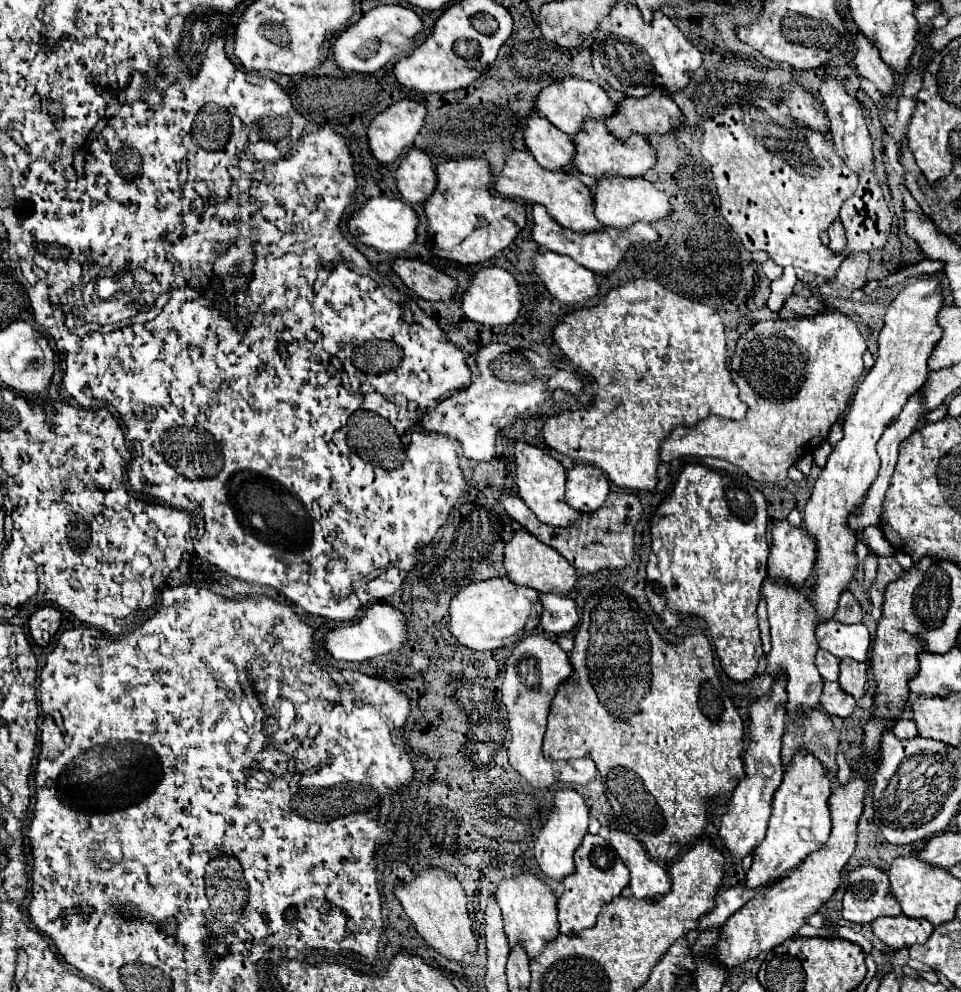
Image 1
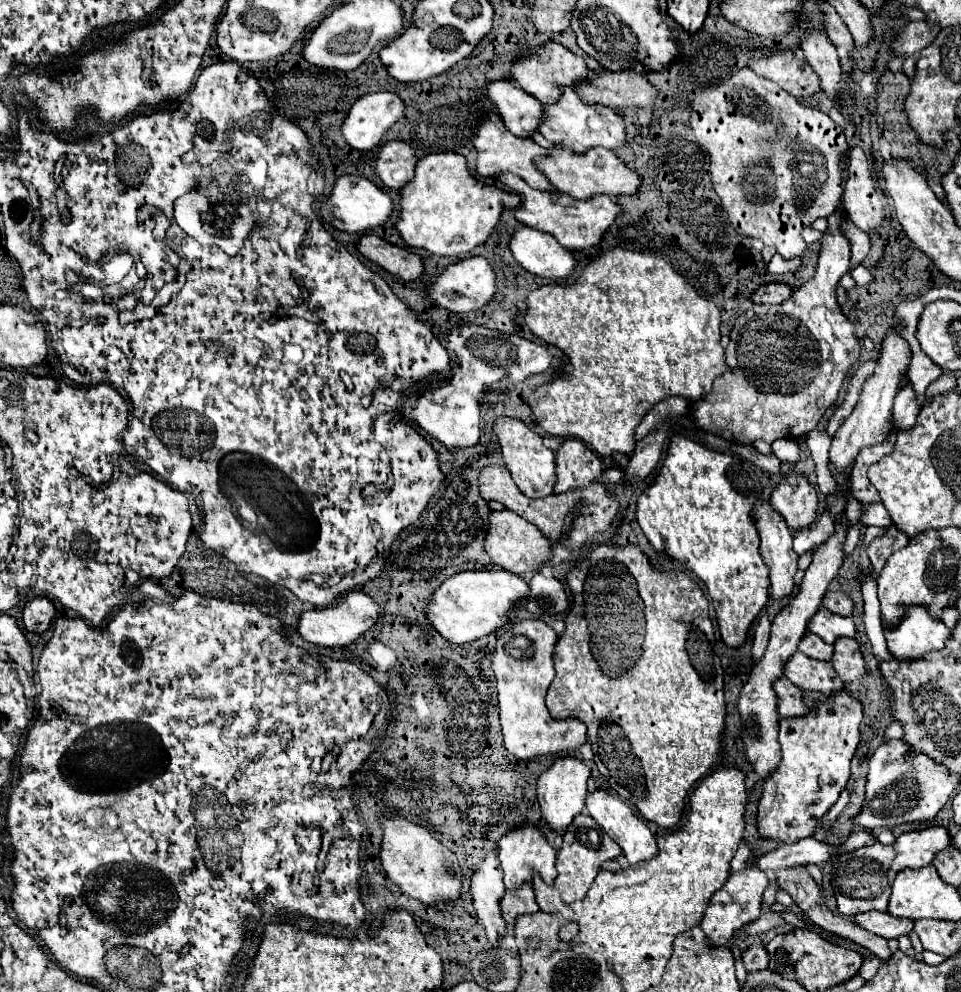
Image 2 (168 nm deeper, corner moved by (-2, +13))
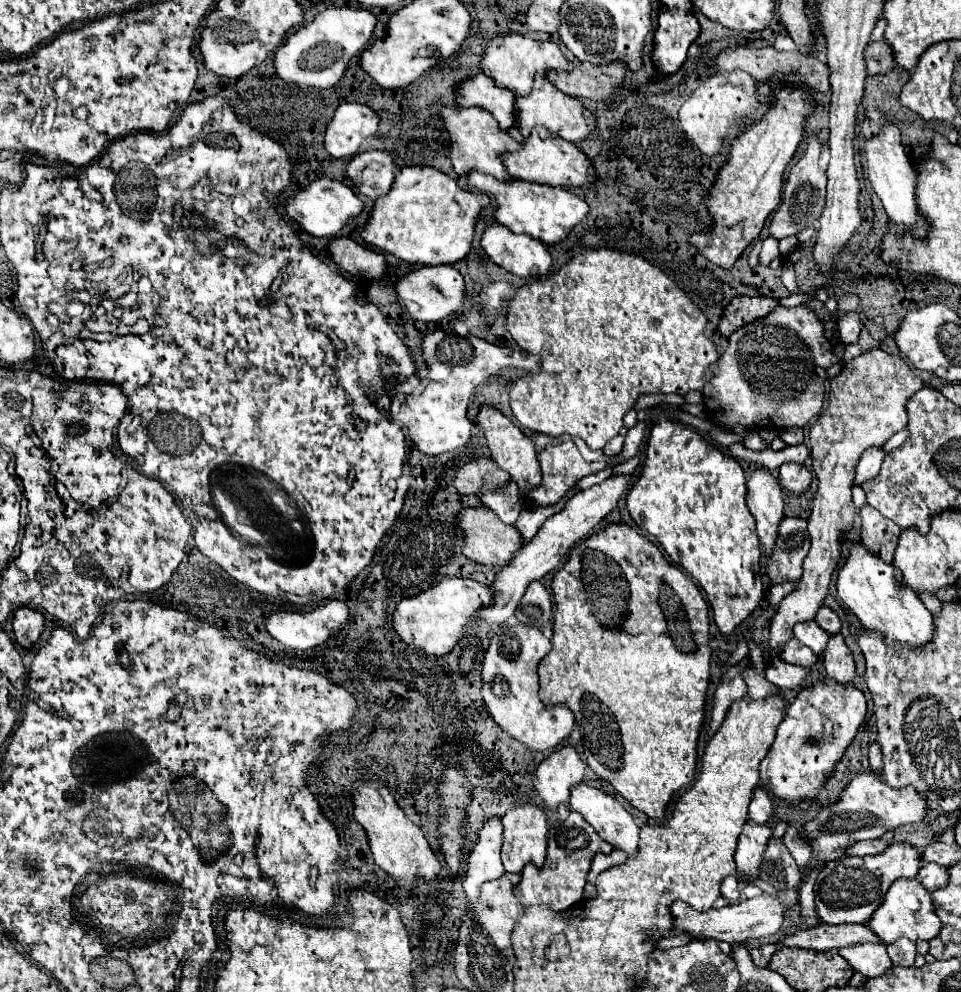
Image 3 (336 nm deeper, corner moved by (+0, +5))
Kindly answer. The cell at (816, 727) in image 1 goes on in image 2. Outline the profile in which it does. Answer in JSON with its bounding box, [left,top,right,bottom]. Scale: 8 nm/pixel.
[773,676,809,718]

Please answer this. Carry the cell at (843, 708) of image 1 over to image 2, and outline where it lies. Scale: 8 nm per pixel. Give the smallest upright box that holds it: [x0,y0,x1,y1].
[785,652,845,696]

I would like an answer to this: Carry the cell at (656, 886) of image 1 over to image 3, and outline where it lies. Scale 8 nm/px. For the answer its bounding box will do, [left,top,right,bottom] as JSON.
[571,784,639,856]

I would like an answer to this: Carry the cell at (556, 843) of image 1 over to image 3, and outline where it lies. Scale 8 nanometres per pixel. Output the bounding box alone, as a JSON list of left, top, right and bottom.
[533,746,585,812]

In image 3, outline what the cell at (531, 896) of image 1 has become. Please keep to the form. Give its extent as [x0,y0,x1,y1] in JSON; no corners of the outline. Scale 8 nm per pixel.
[501,804,547,874]

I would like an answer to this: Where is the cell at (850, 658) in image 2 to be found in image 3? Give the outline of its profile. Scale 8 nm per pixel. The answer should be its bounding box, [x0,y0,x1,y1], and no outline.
[823,634,855,684]

